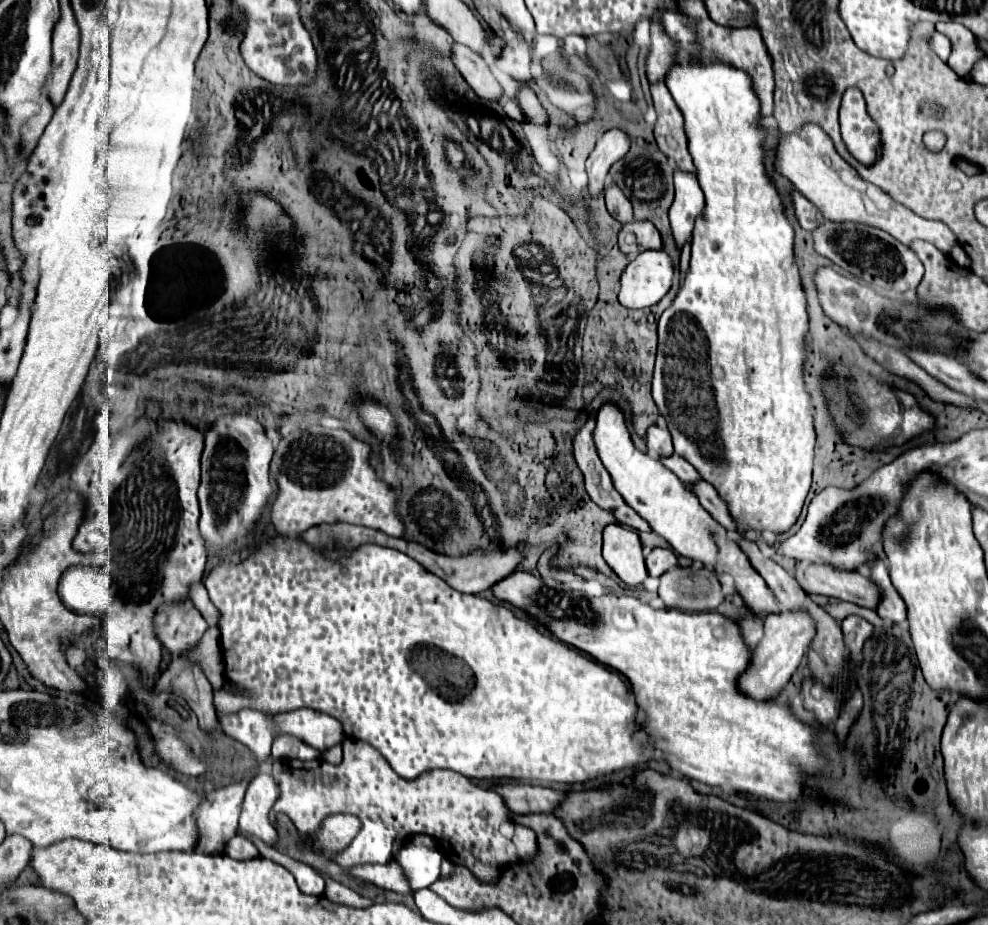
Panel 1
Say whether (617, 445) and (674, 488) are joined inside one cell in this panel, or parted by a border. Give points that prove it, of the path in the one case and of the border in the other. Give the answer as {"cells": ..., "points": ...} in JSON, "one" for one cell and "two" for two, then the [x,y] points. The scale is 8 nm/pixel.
{"cells":"one","points":[[619,453],[667,477]]}

